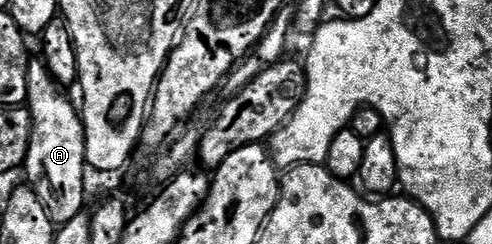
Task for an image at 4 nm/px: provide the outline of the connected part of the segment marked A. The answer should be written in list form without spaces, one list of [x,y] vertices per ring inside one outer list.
[[[33,60],[27,72],[27,105],[33,121],[31,148],[23,167],[28,185],[47,208],[51,220],[58,227],[65,226],[85,207],[85,126],[81,123],[78,107],[68,98],[66,91],[57,85],[44,61]]]

